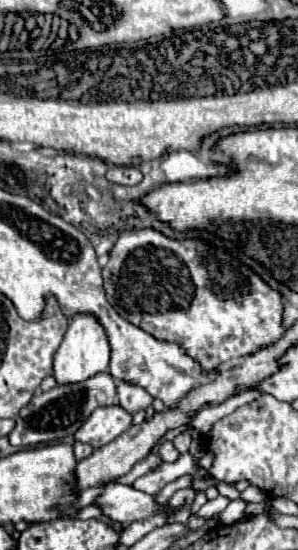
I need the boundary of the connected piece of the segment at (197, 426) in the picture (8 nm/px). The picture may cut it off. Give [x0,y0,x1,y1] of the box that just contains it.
[189,392,261,436]

